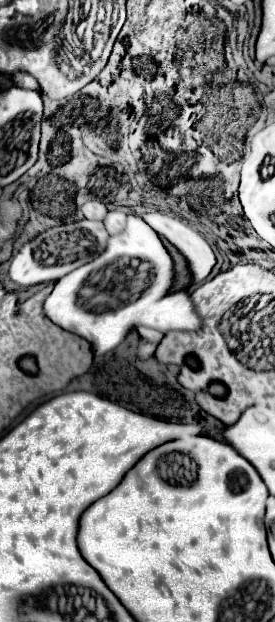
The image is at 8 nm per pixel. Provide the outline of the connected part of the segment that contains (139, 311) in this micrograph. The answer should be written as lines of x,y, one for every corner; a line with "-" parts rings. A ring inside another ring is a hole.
130,214
128,222
126,222
126,230
122,234
110,236
106,250
102,252
102,256
94,258
90,264
84,264
82,268
76,268
74,272
66,274
62,280
56,282
52,294
46,298
44,302
44,312
46,316
60,326
62,330
68,330
72,334
78,334
80,338
88,340
94,348
94,352
110,352
112,348
116,348
126,334
132,328
138,326
148,326
148,328
156,328
160,332
168,332
168,330
198,330
200,328
200,318
194,310
194,304
190,300
190,294
186,290
180,292
168,292
172,286
172,278
174,278
174,270
172,270
172,258
168,256
162,240
158,238
158,234
138,216
-
120,258
138,258
150,264
150,282
148,282
148,290
140,292
140,296
132,302
120,304
118,308
106,308
102,310
100,302
94,302
94,310
88,310
82,304
82,286
86,282
86,278
92,272
98,272
100,268
120,260

